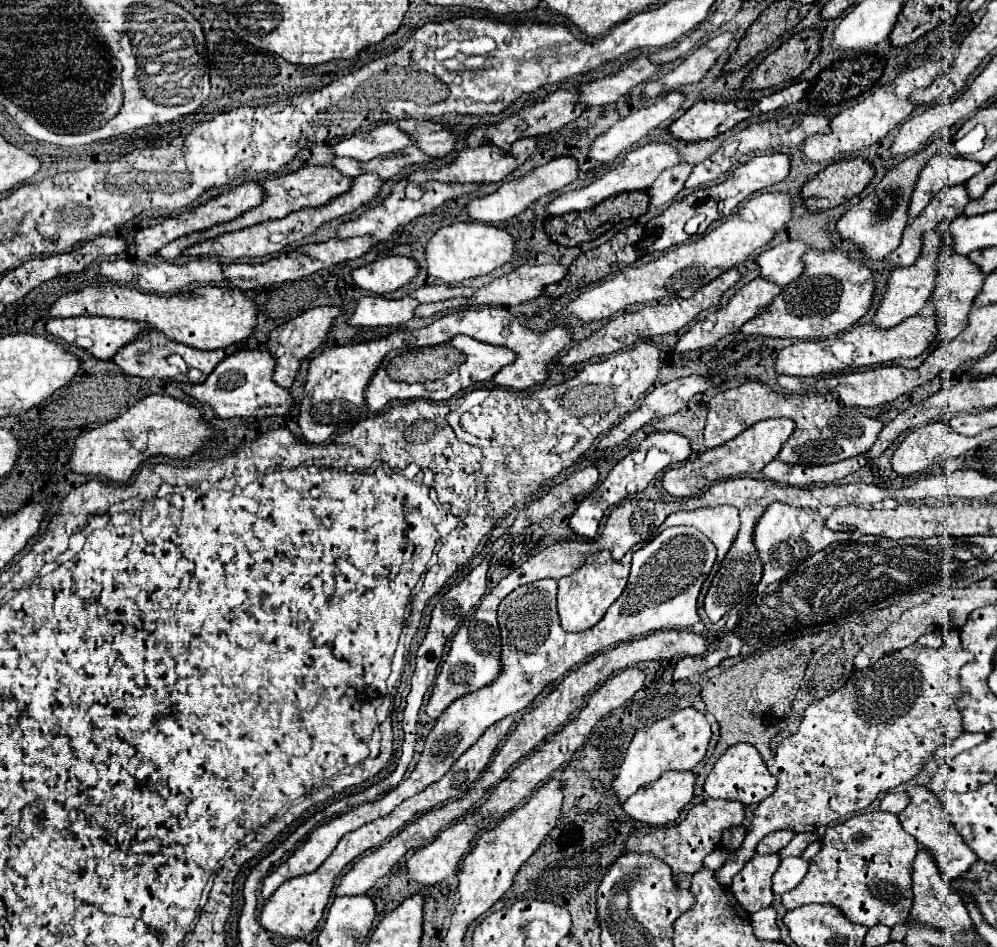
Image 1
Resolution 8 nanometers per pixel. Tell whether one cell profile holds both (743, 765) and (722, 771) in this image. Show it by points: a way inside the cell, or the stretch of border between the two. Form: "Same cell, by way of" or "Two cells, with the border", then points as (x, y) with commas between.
Same cell, by way of (732, 764)

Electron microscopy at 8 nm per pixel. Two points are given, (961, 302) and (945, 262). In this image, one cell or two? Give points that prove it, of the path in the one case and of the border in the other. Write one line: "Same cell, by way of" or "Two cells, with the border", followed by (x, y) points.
Same cell, by way of (963, 300), (952, 284)

